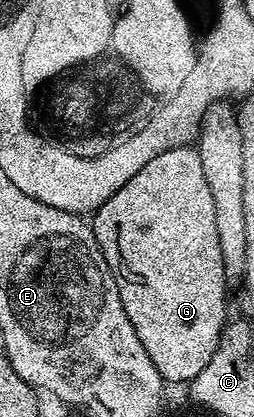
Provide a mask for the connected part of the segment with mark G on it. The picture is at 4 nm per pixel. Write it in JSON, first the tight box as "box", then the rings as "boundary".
{"box":[90,145,230,384],"boundary":[[[178,145],[170,151],[163,151],[158,157],[149,159],[146,165],[142,165],[142,169],[136,171],[134,177],[130,177],[126,185],[122,185],[122,189],[118,189],[118,193],[111,195],[96,210],[91,216],[90,226],[102,249],[102,257],[106,257],[106,265],[110,265],[112,275],[116,278],[118,293],[122,297],[126,315],[130,317],[138,333],[138,341],[142,341],[142,349],[150,353],[150,361],[154,361],[154,369],[158,369],[158,373],[169,384],[191,384],[192,379],[198,377],[198,373],[202,373],[206,365],[210,365],[210,357],[214,357],[218,349],[220,336],[224,334],[226,320],[229,318],[227,315],[228,291],[230,291],[230,284],[226,281],[226,273],[222,265],[222,245],[218,243],[218,217],[214,211],[214,193],[210,193],[210,184],[206,181],[205,170],[202,169],[202,157],[199,150],[195,146]]]}

